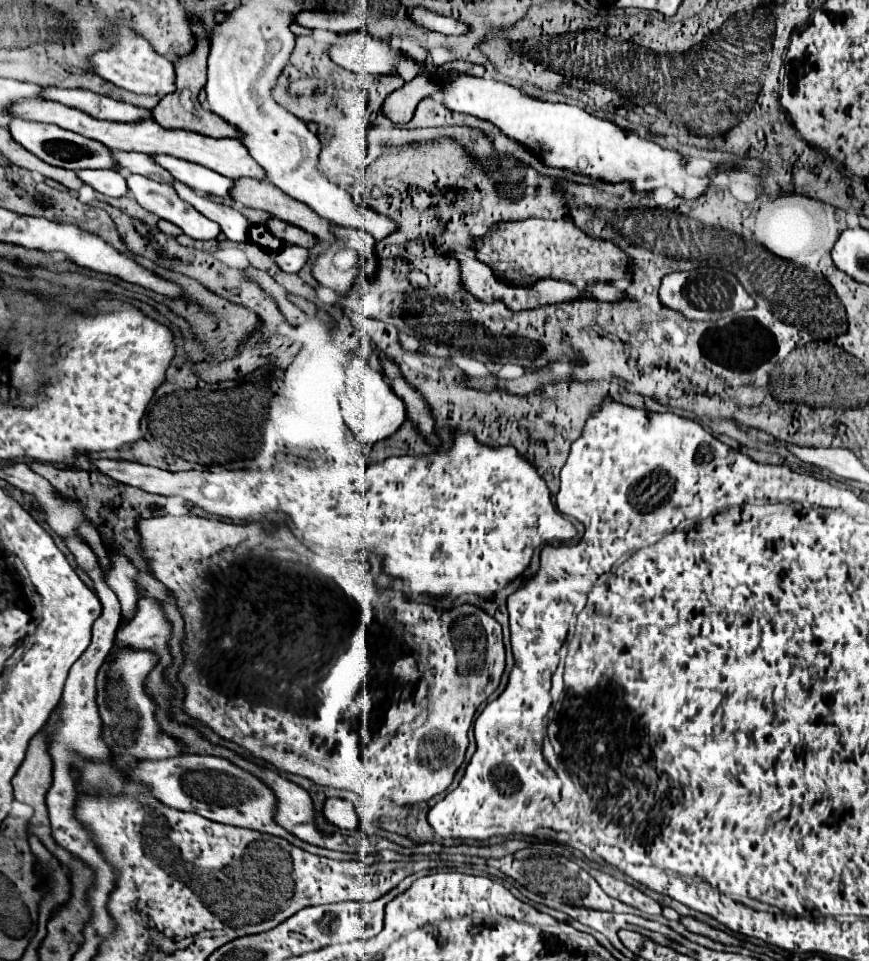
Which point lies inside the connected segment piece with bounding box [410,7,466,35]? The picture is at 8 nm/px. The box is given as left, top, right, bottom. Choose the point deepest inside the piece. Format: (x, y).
(427, 19)

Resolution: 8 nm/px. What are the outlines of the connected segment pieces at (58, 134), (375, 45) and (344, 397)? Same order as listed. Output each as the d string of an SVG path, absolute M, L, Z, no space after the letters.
M14 119L8 125L14 141L18 141L22 147L32 151L36 157L40 157L46 163L52 163L56 167L64 169L116 169L116 161L112 159L112 151L104 147L98 141L92 141L84 135L78 135L74 131L54 127L48 123L36 123L36 121L26 121L26 119Z
M364 31L344 33L338 43L330 47L330 59L358 75L388 75L394 71L394 57L400 51L370 37Z
M364 365L362 373L356 375L356 379L350 377L350 383L346 385L346 391L340 395L340 407L344 423L354 431L356 439L362 445L372 445L380 439L390 437L404 421L406 417L406 405L392 387L384 381L384 377L378 371L372 371L368 365Z

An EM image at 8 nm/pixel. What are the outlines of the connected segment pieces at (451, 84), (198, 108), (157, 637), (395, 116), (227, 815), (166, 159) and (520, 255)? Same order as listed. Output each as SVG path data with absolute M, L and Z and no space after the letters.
M436 73L436 77L440 77L442 83L448 83L444 87L444 103L448 109L492 121L508 137L528 145L538 157L546 161L546 165L594 175L604 181L630 181L636 191L670 187L676 195L684 199L694 199L704 193L710 181L708 177L690 177L684 169L680 153L662 149L652 141L640 139L636 133L628 133L616 127L612 121L594 117L580 107L532 99L520 89L492 79L476 79L468 75L446 77L444 73Z
M194 23L192 27L194 35L198 37L198 45L196 49L188 55L182 57L174 63L176 67L176 91L172 95L166 95L160 99L160 103L154 107L154 121L160 123L164 129L184 129L184 131L194 131L200 135L208 135L208 137L240 137L240 131L236 131L236 127L232 127L230 123L224 123L224 119L220 119L216 113L208 113L202 109L202 105L198 103L198 93L206 83L206 59L208 59L208 39L206 39L206 31Z
M142 597L138 601L136 617L120 625L116 631L116 641L120 645L130 645L136 649L152 649L160 655L160 661L170 661L168 641L172 637L172 623L166 619L166 611L160 599Z
M416 75L414 79L406 81L402 87L392 91L384 103L382 103L382 113L394 123L408 123L414 115L414 109L422 97L436 95L436 83L428 79L428 75Z
M182 755L182 757L152 761L152 763L140 761L134 767L134 773L138 781L148 783L156 799L180 811L194 811L210 821L258 829L266 833L272 833L276 829L286 831L274 819L276 805L278 805L274 791L256 775L244 771L242 767L234 765L224 757Z
M154 155L154 161L164 169L168 169L178 181L186 183L188 187L204 195L216 195L216 197L228 199L234 187L234 179L222 177L208 167L202 167L184 159L176 159L170 155Z
M526 219L520 223L508 223L506 229L494 229L490 237L482 239L476 257L490 265L494 273L510 285L528 285L536 279L552 277L576 287L584 287L594 281L628 281L630 277L630 259L612 241L588 237L568 221Z

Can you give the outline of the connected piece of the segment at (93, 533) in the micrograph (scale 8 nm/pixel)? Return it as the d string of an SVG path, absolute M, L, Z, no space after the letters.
M81 523L78 531L80 531L80 535L84 537L84 540L88 543L97 556L102 567L108 567L109 561L106 549L104 549L99 533L94 526L90 523Z

